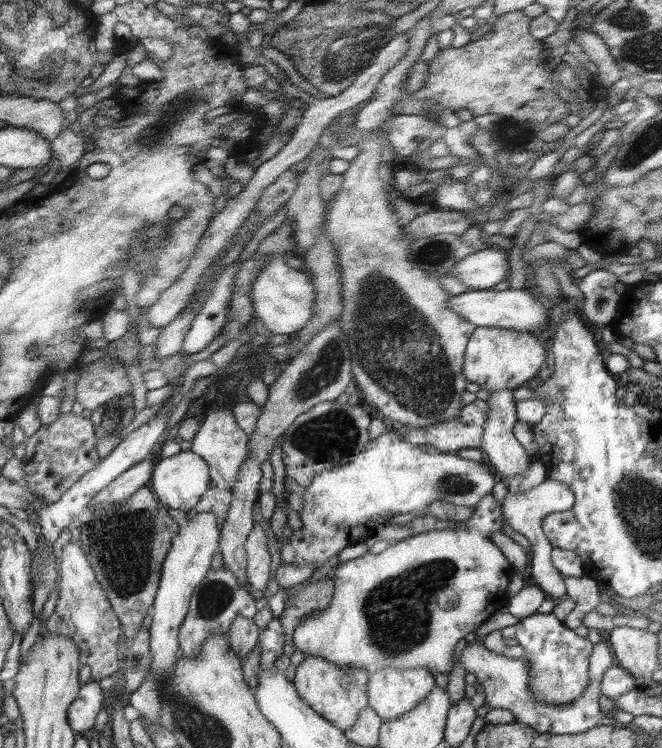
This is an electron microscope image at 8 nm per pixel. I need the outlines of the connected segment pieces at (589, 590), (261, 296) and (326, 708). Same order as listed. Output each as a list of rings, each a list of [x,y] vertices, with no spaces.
[[[586,575],[582,577],[565,576],[564,584],[566,587],[565,597],[575,600],[576,607],[563,623],[574,631],[578,626],[582,626],[582,620],[586,614],[594,611],[594,607],[602,603],[600,591],[598,590],[598,582]]]
[[[272,257],[251,284],[250,299],[254,307],[253,317],[258,317],[260,325],[266,326],[273,334],[292,336],[307,326],[314,318],[316,306],[315,283],[306,270],[290,267],[286,257]]]
[[[306,655],[303,662],[294,672],[294,686],[300,698],[316,710],[318,715],[326,721],[332,722],[336,728],[344,732],[354,727],[359,720],[360,712],[368,707],[368,680],[370,676],[364,669],[350,669],[350,667],[336,667],[336,665],[320,657]]]

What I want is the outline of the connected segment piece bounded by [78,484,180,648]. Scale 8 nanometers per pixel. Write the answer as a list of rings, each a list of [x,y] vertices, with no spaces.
[[[145,484],[132,497],[116,503],[118,516],[102,520],[108,518],[108,514],[96,512],[96,506],[90,505],[90,519],[78,524],[78,543],[121,622],[121,634],[126,639],[127,648],[152,606],[158,590],[161,564],[169,551],[171,538],[179,531],[180,522],[176,522],[168,510],[169,507],[158,500],[150,484]]]

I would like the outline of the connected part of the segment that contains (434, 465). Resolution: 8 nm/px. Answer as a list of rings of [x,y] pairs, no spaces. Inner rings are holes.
[[[389,429],[387,433],[371,440],[367,449],[360,453],[350,464],[333,468],[316,475],[308,486],[304,486],[301,520],[303,527],[294,531],[291,537],[281,537],[281,560],[286,564],[311,564],[315,571],[332,556],[340,556],[344,548],[352,548],[361,536],[376,536],[376,528],[393,524],[396,516],[413,512],[416,516],[427,512],[431,500],[441,500],[471,506],[475,508],[478,501],[494,490],[497,475],[485,462],[465,459],[458,453],[437,453],[422,446],[411,445],[398,430]]]

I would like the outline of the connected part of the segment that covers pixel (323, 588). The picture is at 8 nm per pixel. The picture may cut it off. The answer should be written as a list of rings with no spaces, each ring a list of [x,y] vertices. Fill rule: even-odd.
[[[330,576],[317,582],[310,582],[308,579],[300,584],[289,586],[286,592],[292,594],[292,599],[289,603],[286,600],[278,619],[282,623],[281,627],[285,635],[283,653],[290,657],[297,650],[294,644],[295,628],[304,618],[325,610],[331,604],[335,594],[335,582]]]

